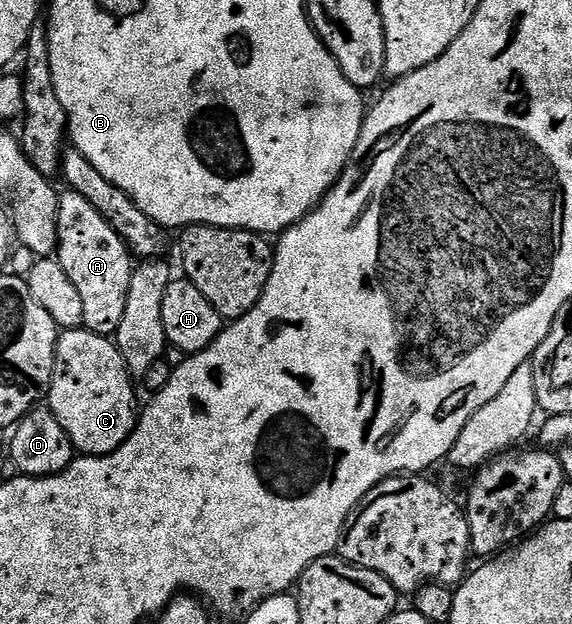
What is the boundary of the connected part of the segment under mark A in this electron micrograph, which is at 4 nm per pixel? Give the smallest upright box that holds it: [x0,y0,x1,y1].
[55,191,134,338]

